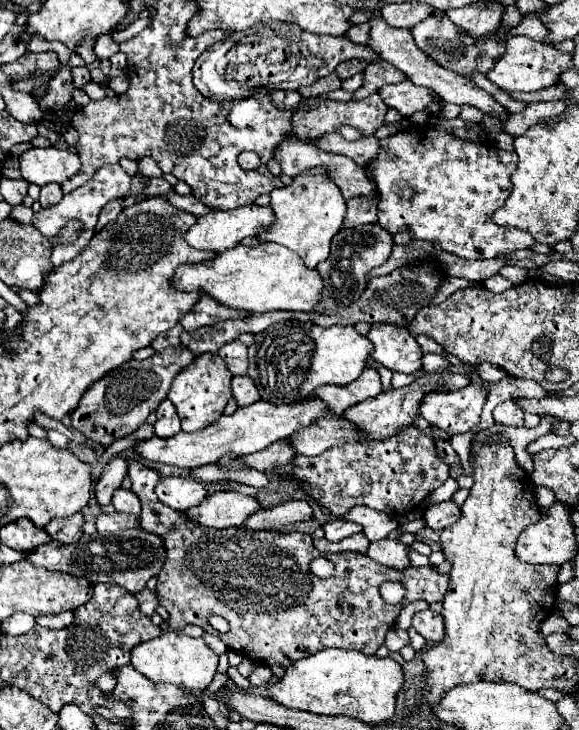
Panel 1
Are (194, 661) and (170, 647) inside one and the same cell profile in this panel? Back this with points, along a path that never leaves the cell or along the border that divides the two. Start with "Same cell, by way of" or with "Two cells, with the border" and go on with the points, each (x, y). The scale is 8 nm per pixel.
Same cell, by way of (180, 654)

